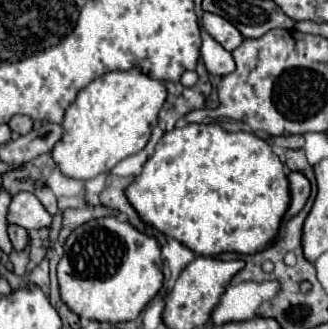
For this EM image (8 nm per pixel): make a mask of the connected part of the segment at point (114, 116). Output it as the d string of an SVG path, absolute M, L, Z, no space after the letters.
M133 67L129 71L105 73L105 75L97 77L93 83L89 83L87 87L83 87L77 93L75 103L65 111L65 121L63 121L65 135L57 143L57 147L53 147L53 159L55 159L57 167L61 169L61 173L67 177L73 177L73 179L87 181L87 179L97 177L99 173L111 171L121 159L141 151L147 145L151 131L157 125L157 117L165 103L165 97L167 97L167 89L165 89L163 81L151 79L139 67Z

